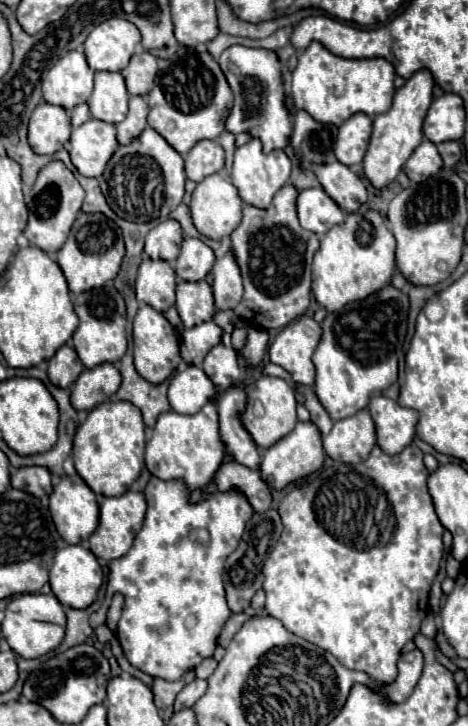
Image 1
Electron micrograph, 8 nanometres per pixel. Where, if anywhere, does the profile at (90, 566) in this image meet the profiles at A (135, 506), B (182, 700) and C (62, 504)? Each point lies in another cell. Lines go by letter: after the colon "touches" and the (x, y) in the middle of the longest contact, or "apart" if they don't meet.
A: touches (93, 554)
B: apart
C: touches (75, 543)

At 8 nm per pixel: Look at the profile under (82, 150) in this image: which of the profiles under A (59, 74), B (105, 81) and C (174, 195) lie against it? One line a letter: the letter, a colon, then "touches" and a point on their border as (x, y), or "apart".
A: apart
B: touches (103, 120)
C: touches (108, 161)

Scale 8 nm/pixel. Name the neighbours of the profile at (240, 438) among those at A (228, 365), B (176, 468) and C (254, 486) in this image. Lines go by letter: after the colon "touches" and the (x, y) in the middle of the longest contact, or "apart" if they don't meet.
A: touches (230, 385)
B: touches (219, 430)
C: touches (244, 465)

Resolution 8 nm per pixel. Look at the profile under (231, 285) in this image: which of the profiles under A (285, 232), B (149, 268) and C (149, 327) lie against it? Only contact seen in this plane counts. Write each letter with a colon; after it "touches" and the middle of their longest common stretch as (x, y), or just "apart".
A: touches (241, 275)
B: apart
C: apart

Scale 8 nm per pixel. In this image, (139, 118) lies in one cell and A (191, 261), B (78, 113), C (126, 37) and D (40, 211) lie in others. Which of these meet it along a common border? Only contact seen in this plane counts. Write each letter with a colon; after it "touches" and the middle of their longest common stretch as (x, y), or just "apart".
A: apart
B: apart
C: apart
D: apart

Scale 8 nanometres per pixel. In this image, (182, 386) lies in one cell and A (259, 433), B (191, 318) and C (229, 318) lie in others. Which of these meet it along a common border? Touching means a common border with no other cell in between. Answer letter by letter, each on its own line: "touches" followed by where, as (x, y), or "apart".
A: apart
B: apart
C: apart

